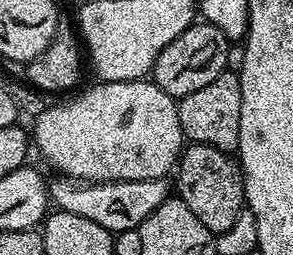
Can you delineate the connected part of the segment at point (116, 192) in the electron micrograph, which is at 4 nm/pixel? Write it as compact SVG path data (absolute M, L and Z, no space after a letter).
M61 174L55 175L48 184L48 196L55 209L68 214L80 214L80 218L89 218L99 226L104 226L112 233L120 233L124 230L139 228L164 202L172 192L172 188L166 185L165 179L161 180L109 180L106 184L82 182L69 179Z

